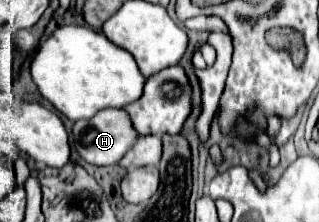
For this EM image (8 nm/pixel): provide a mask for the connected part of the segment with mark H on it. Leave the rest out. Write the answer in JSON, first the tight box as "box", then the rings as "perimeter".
{"box":[70,108,138,166],"perimeter":[[[106,108],[94,114],[90,120],[78,120],[74,122],[70,134],[72,148],[94,166],[118,164],[118,158],[122,158],[122,154],[126,154],[126,150],[134,144],[134,138],[138,138],[138,132],[134,126],[130,126],[130,118],[122,108]]]}

